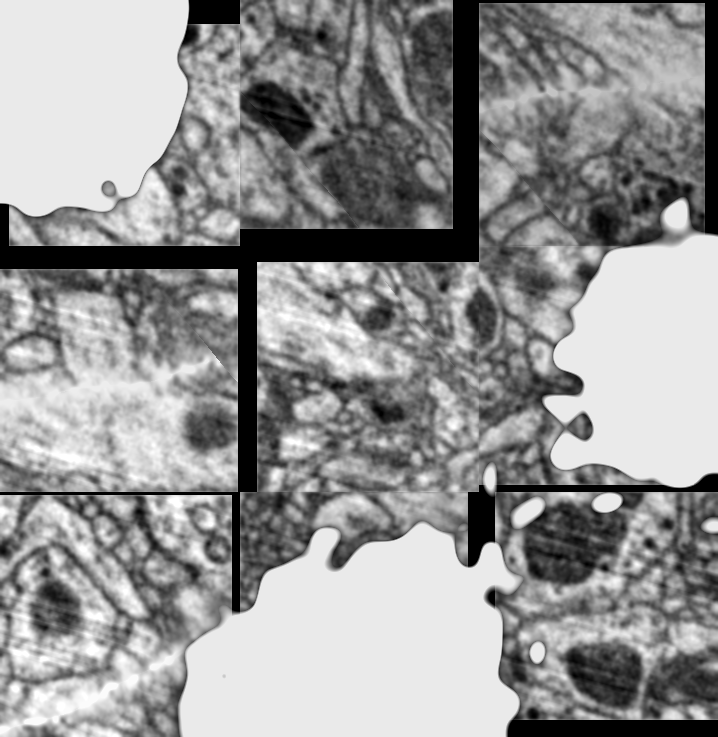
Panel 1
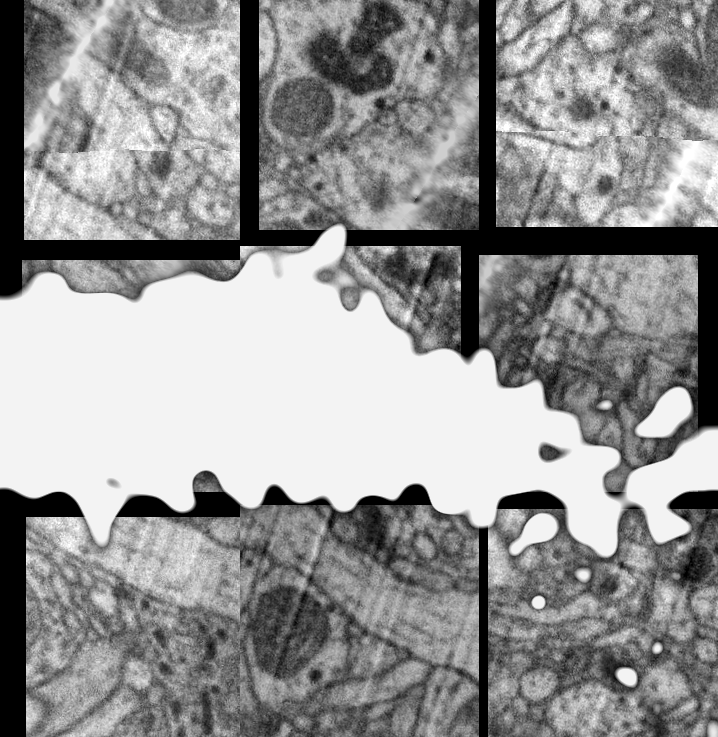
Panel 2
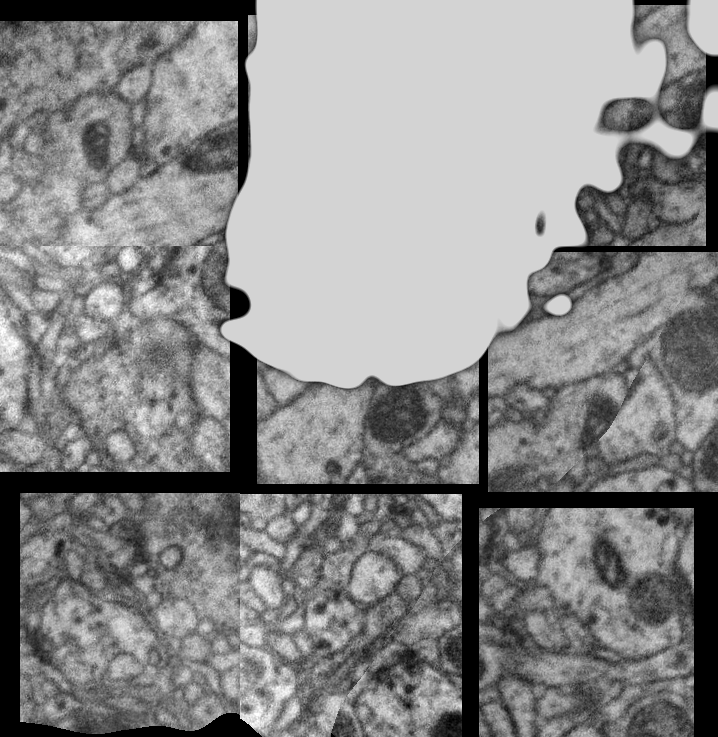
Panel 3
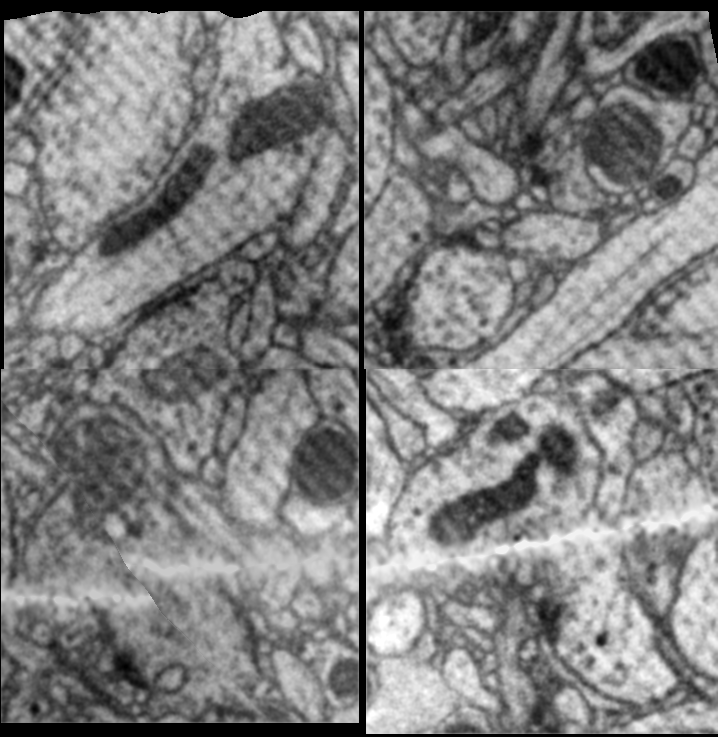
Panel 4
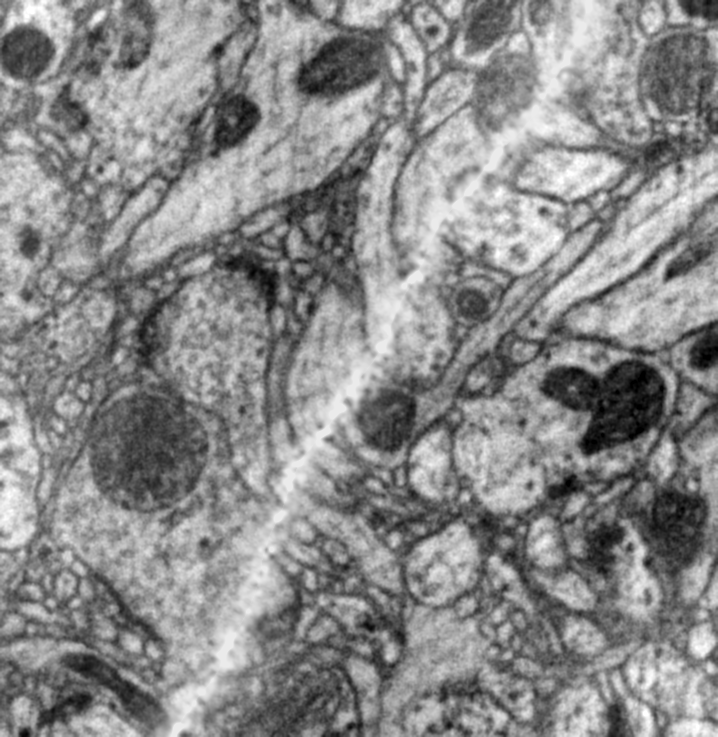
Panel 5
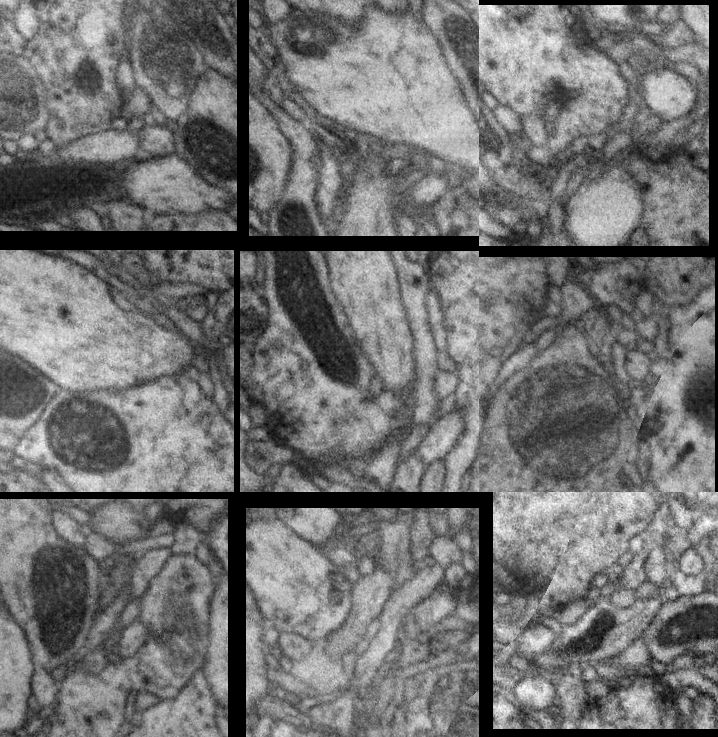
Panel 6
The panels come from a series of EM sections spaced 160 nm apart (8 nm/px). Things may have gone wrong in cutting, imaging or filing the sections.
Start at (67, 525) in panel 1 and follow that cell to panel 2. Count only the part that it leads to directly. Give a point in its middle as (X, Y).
(252, 564)

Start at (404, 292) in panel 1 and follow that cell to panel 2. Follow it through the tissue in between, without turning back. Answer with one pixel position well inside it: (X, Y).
(637, 558)

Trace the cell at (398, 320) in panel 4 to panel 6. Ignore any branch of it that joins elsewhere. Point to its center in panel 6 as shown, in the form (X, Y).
(210, 259)

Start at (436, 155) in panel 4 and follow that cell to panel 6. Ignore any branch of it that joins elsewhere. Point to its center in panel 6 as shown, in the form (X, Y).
(107, 146)

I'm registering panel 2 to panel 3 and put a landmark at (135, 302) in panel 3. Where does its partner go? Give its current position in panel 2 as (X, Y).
(107, 654)

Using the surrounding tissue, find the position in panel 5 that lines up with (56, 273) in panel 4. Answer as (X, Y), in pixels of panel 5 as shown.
(94, 235)

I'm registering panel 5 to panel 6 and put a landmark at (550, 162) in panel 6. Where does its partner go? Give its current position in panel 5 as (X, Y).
(131, 201)

